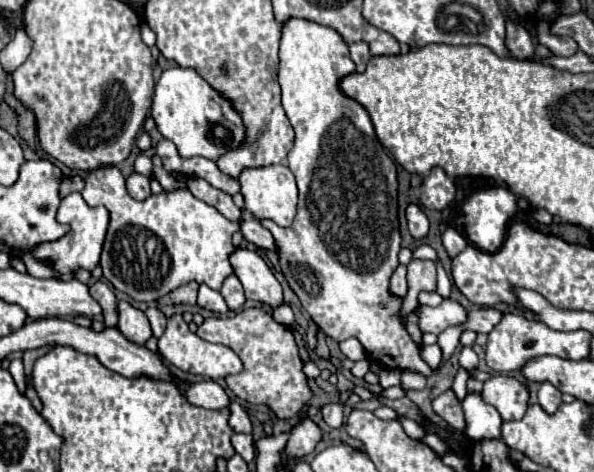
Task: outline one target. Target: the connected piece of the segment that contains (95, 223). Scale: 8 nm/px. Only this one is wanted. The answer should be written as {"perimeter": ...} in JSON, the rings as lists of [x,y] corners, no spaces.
{"perimeter":[[[71,193],[61,201],[61,207],[57,211],[57,221],[67,223],[71,227],[69,233],[65,233],[57,241],[35,245],[35,251],[31,251],[31,255],[39,263],[51,263],[51,267],[59,273],[59,279],[71,281],[75,279],[75,273],[79,269],[93,271],[99,265],[99,255],[109,225],[109,213],[105,207],[89,207],[81,197],[81,193]]]}

